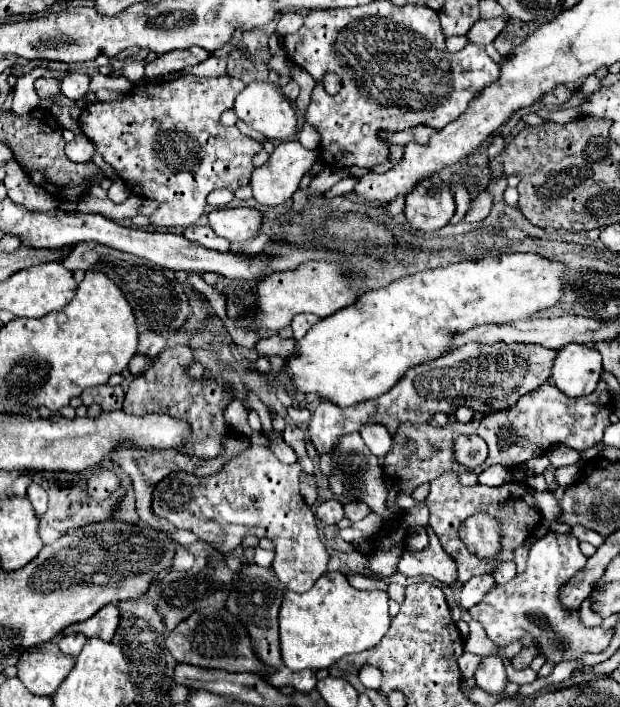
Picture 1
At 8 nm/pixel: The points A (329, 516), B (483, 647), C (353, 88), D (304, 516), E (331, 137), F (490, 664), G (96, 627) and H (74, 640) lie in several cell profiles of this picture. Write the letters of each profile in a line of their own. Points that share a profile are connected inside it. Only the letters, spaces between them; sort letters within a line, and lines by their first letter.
A
B
C E
D
F
G
H

